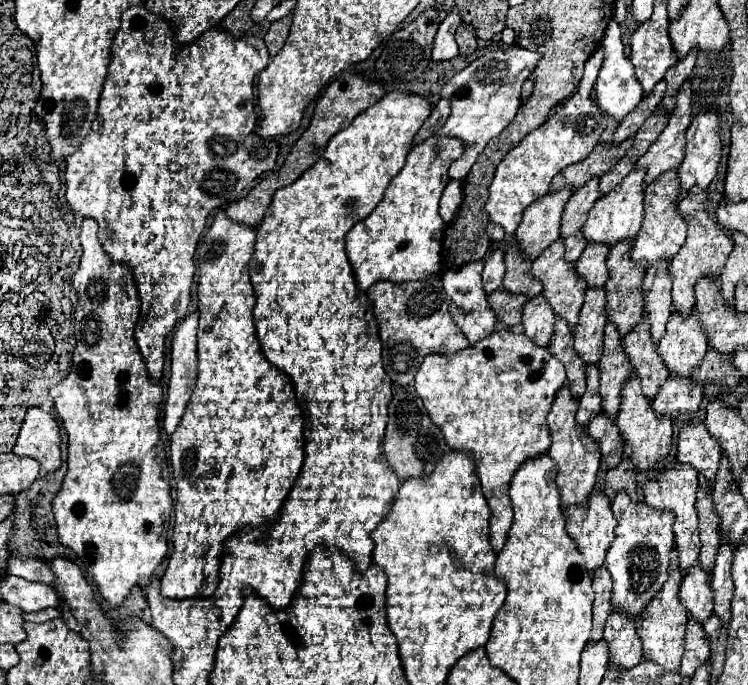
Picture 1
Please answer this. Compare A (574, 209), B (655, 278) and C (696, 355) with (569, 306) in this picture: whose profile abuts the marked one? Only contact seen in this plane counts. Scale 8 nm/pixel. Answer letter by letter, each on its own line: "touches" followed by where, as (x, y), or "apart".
A: touches (564, 252)
B: apart
C: apart

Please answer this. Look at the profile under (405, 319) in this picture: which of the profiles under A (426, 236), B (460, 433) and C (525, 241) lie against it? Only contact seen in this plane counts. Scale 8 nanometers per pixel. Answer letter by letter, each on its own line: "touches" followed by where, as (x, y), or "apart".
A: touches (402, 282)
B: touches (435, 352)
C: apart

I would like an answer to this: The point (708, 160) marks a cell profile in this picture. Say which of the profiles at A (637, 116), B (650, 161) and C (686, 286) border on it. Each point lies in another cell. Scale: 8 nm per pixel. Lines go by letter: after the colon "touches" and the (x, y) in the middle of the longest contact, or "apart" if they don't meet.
A: apart
B: touches (686, 139)
C: touches (691, 188)

